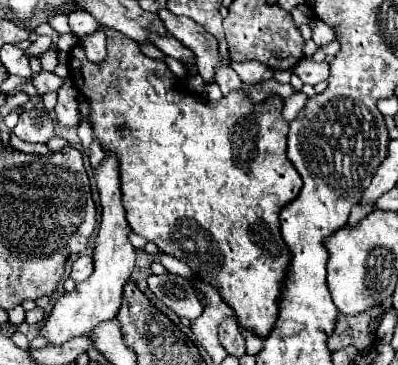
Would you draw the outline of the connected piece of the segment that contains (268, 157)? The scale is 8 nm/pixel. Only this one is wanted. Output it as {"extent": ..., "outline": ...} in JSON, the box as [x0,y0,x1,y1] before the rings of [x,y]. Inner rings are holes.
{"extent":[69,26,301,338],"outline":[[[107,26],[99,30],[107,36],[107,60],[101,66],[89,62],[83,44],[77,44],[69,52],[69,74],[91,106],[87,120],[95,138],[119,160],[123,206],[131,230],[155,242],[161,252],[187,262],[201,280],[219,290],[245,328],[265,338],[275,324],[275,300],[291,260],[279,232],[279,212],[301,190],[301,176],[285,152],[289,122],[281,116],[283,98],[269,96],[253,102],[247,92],[231,90],[217,102],[205,102],[179,90],[175,86],[179,78],[163,62],[147,58],[139,42]]]}

